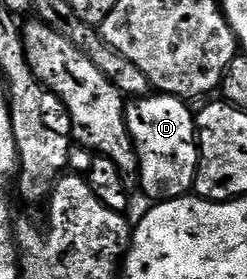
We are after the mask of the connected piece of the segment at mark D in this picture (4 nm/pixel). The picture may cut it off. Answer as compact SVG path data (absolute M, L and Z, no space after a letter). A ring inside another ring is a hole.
M149 93L142 98L133 98L124 107L124 122L132 137L136 155L140 161L139 189L153 203L169 202L175 198L183 198L196 185L196 170L200 166L200 147L196 137L196 120L194 110L183 98L176 98L173 94Z

